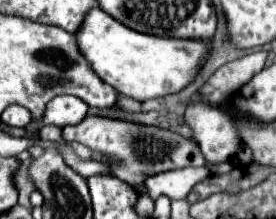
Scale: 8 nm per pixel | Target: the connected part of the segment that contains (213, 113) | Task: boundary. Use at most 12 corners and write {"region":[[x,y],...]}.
{"region":[[194,103],[186,121],[206,161],[234,159],[240,135],[228,111]]}

